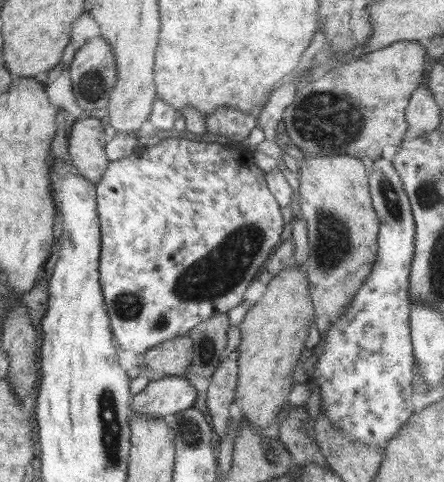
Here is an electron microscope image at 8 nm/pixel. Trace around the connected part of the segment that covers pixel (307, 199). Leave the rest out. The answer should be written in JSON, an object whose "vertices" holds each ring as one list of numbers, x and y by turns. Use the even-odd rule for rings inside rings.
{"vertices":[[339,154,324,157,310,157,305,155,299,162,297,178,299,191,297,198,300,200,296,206,300,214,307,221,309,233,309,257,301,269,309,282,309,292,314,310,314,322,320,338,326,336,329,327,345,315,349,304,354,299,357,290,369,279,369,273,377,257,377,235,380,220,372,205,372,198,368,183,368,163,354,156]]}

